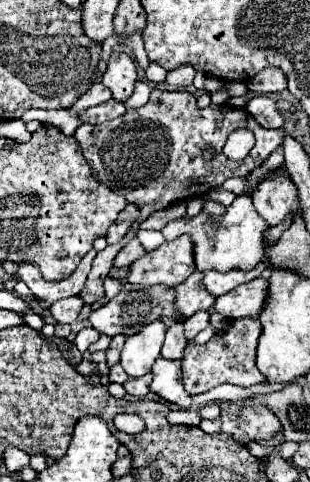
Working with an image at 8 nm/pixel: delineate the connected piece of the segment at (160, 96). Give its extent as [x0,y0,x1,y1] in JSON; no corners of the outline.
[75,90,283,306]

